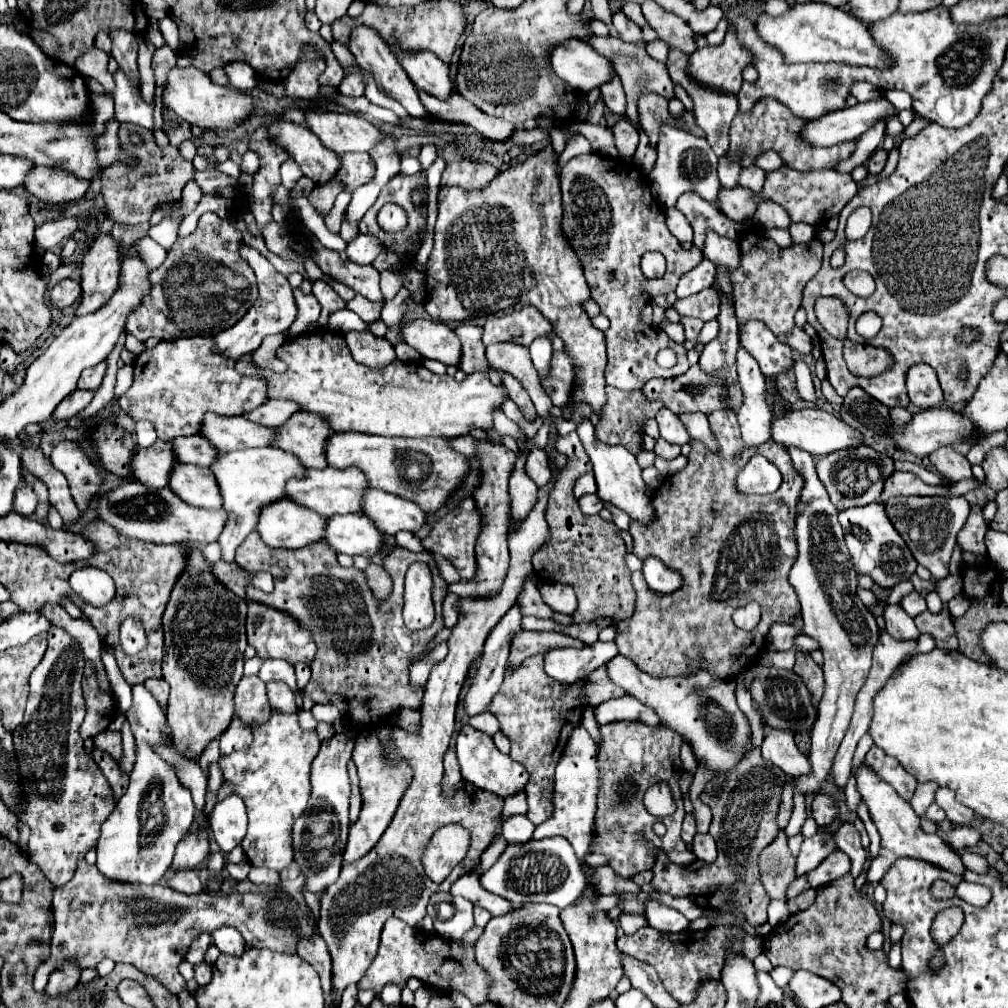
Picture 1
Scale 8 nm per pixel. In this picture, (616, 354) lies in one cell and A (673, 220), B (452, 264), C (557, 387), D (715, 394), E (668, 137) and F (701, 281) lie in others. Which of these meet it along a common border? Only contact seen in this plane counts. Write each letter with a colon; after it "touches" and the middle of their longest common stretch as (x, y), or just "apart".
A: touches (670, 229)
B: touches (568, 238)
C: apart
D: touches (664, 377)
E: touches (652, 193)
F: touches (687, 272)

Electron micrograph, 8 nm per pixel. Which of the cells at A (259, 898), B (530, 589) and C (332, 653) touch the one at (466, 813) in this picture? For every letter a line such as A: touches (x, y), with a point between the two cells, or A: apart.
A: touches (317, 926)
B: touches (522, 585)
C: touches (422, 699)

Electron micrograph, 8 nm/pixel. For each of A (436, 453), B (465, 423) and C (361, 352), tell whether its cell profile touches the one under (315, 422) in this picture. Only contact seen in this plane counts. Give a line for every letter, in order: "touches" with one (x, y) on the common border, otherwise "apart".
A: touches (323, 449)
B: touches (321, 417)
C: apart

